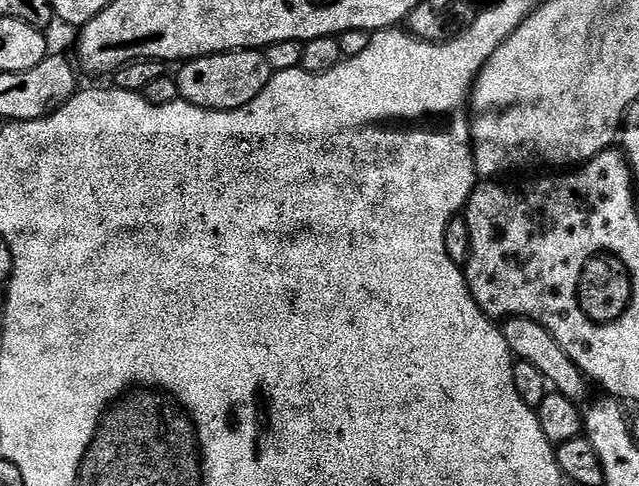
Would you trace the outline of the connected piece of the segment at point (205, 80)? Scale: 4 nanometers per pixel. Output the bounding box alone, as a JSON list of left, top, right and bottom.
[177,50,271,111]

